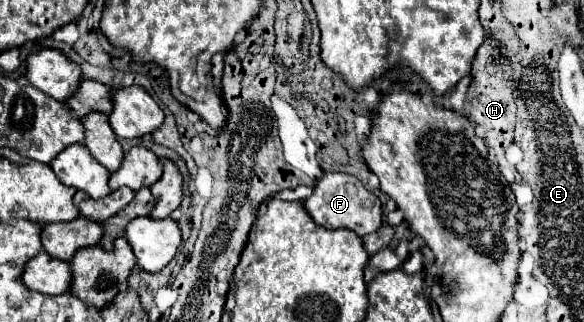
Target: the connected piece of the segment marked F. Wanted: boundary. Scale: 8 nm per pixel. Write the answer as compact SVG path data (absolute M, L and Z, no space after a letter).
M325 173L317 181L313 195L305 201L305 209L309 211L309 215L313 217L317 225L327 227L327 229L345 227L345 229L355 231L359 237L375 233L383 221L383 209L381 209L379 197L367 191L357 177L347 175L347 173Z

